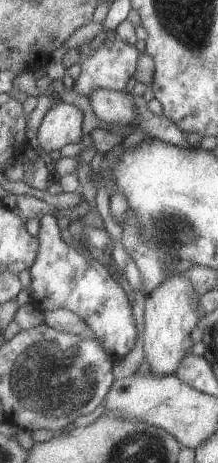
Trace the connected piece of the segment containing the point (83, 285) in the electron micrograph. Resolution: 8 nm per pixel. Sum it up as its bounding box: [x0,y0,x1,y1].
[28,215,135,359]

